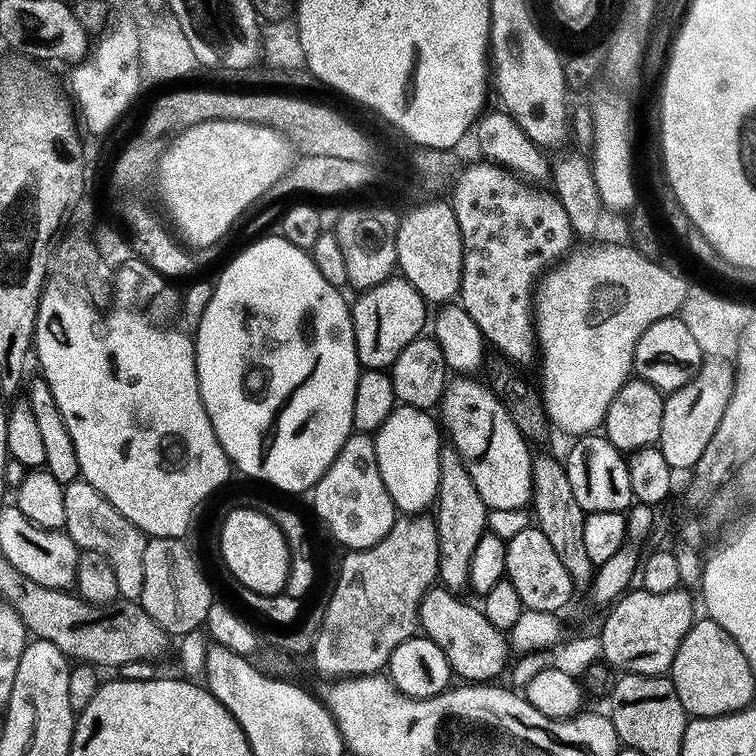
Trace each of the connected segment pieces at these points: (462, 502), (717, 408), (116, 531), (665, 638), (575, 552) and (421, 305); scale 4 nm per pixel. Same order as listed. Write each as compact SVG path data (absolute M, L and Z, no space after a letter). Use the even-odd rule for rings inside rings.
M451 442L441 443L438 478L440 481L434 501L434 512L437 512L434 521L438 540L438 580L449 592L464 594L470 588L470 562L474 558L474 550L488 531L490 510L482 502L482 494L478 494L474 478L470 478L470 470L466 470L455 444Z
M708 358L693 374L692 380L686 382L686 386L682 386L677 392L667 393L658 447L662 458L666 458L673 470L691 470L702 457L702 452L718 430L718 424L730 402L735 376L733 365L727 359Z
M77 478L64 485L66 498L66 522L63 531L76 543L77 548L89 552L98 550L110 562L114 569L114 578L118 582L118 597L121 600L139 601L142 594L142 557L146 555L149 537L130 518L118 514L90 482Z
M643 590L625 592L607 609L605 615L605 625L599 636L603 663L613 664L617 668L615 671L620 674L633 672L659 676L667 673L694 619L692 600L687 595L691 596L684 590L666 594Z
M537 455L532 459L532 516L536 526L542 530L550 541L550 546L557 551L562 566L570 574L575 589L587 589L592 582L595 565L587 557L583 545L582 531L585 526L586 513L578 506L574 490L570 487L568 476L565 474L561 459L552 456Z
M390 278L373 288L365 288L350 304L356 353L365 369L391 369L392 363L425 331L430 320L429 305L403 278Z

